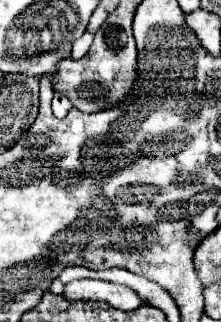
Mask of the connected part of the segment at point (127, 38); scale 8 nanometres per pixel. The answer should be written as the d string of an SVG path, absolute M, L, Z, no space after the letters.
M109 16L95 34L95 48L91 48L85 58L65 58L57 64L57 70L51 76L53 90L63 92L81 112L99 112L121 104L129 96L137 76L137 48L131 22L133 16Z

